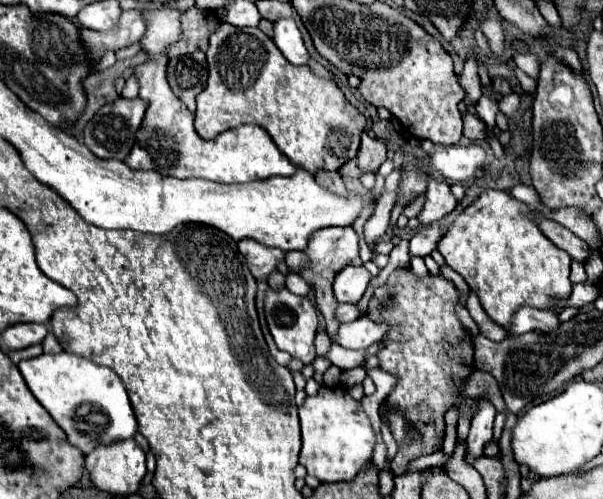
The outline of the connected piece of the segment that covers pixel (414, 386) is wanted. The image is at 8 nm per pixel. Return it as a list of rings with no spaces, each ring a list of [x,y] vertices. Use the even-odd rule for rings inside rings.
[[[410,268],[394,270],[386,284],[374,288],[368,302],[368,318],[374,322],[388,322],[392,330],[382,338],[384,348],[376,354],[380,368],[398,378],[392,392],[386,396],[386,404],[392,406],[388,412],[388,422],[392,436],[396,438],[400,450],[390,460],[394,476],[404,474],[408,464],[422,454],[432,454],[442,448],[444,440],[444,414],[456,410],[458,416],[464,404],[470,408],[470,418],[476,412],[476,398],[468,398],[464,388],[474,374],[474,344],[472,334],[462,326],[456,316],[456,304],[460,302],[460,292],[456,286],[442,276],[416,278]],[[408,424],[420,432],[422,442],[414,440],[402,448],[402,440],[408,436]]]

